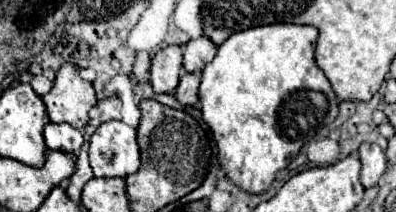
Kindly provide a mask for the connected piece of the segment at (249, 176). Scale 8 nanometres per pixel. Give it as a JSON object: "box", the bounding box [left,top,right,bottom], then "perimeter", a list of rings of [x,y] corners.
{"box":[200,23,338,193],"perimeter":[[[270,23],[232,33],[220,47],[216,57],[202,69],[200,105],[202,117],[210,125],[218,143],[218,161],[228,171],[228,179],[248,193],[266,191],[276,173],[288,167],[300,147],[312,141],[324,127],[338,117],[338,97],[322,69],[316,65],[314,49],[318,29],[312,25]]]}

